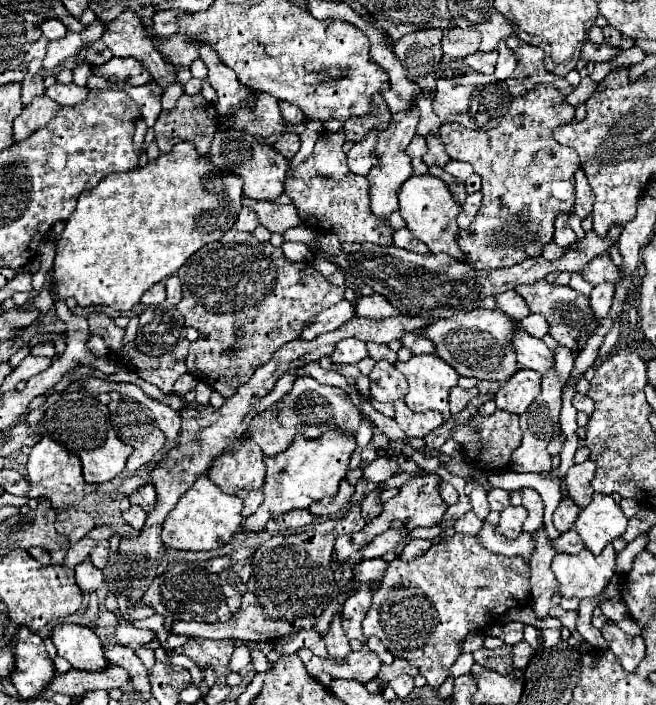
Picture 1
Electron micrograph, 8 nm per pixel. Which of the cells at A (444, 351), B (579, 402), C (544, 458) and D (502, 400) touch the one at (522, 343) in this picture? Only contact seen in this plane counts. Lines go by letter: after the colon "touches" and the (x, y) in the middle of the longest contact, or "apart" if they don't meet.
A: touches (512, 346)
B: apart
C: touches (551, 363)
D: touches (531, 369)

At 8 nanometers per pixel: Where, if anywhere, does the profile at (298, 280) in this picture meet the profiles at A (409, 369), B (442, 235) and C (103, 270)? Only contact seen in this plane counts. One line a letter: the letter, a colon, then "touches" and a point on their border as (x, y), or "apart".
A: apart
B: apart
C: touches (202, 247)

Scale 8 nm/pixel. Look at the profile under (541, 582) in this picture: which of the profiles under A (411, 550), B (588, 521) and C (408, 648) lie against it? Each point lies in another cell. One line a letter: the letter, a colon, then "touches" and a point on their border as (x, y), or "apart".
A: apart
B: apart
C: touches (529, 581)

